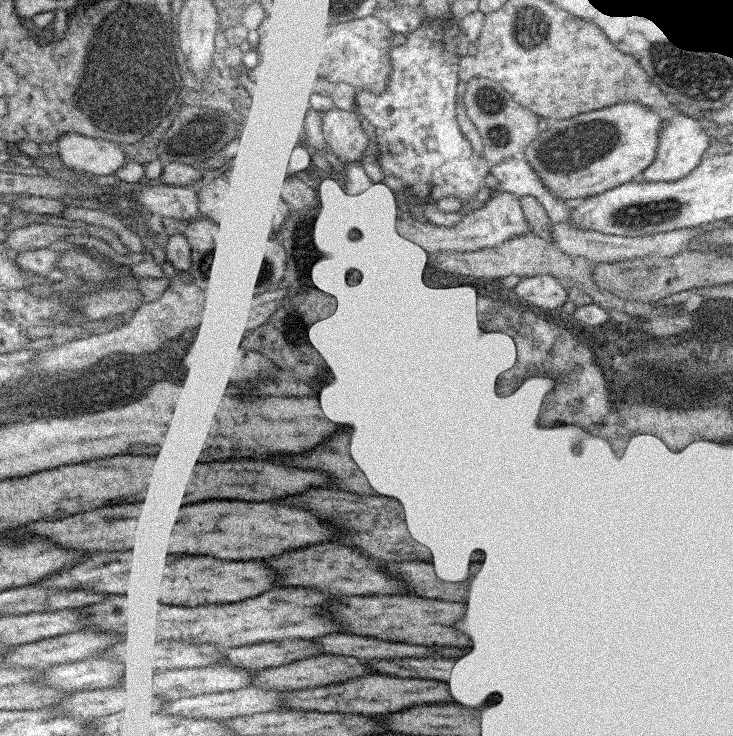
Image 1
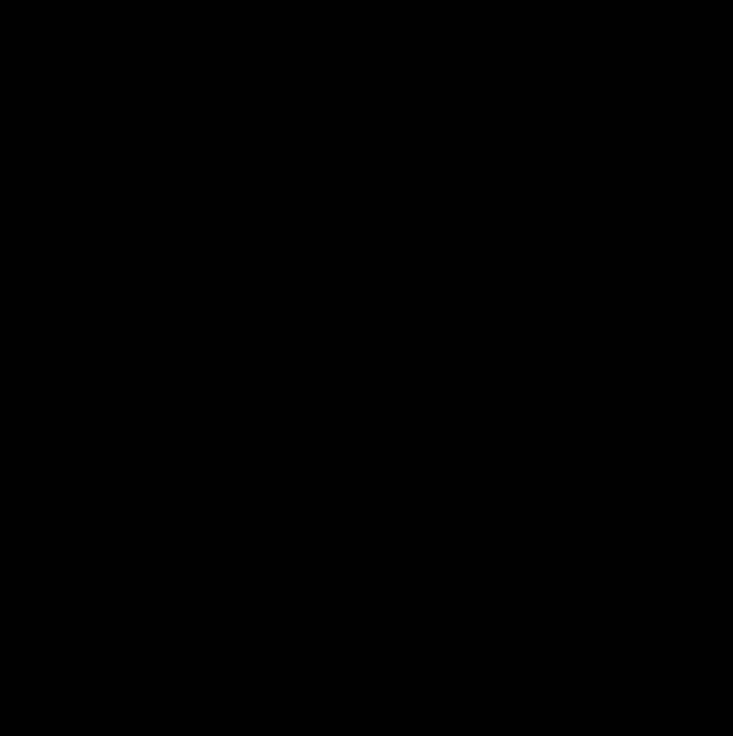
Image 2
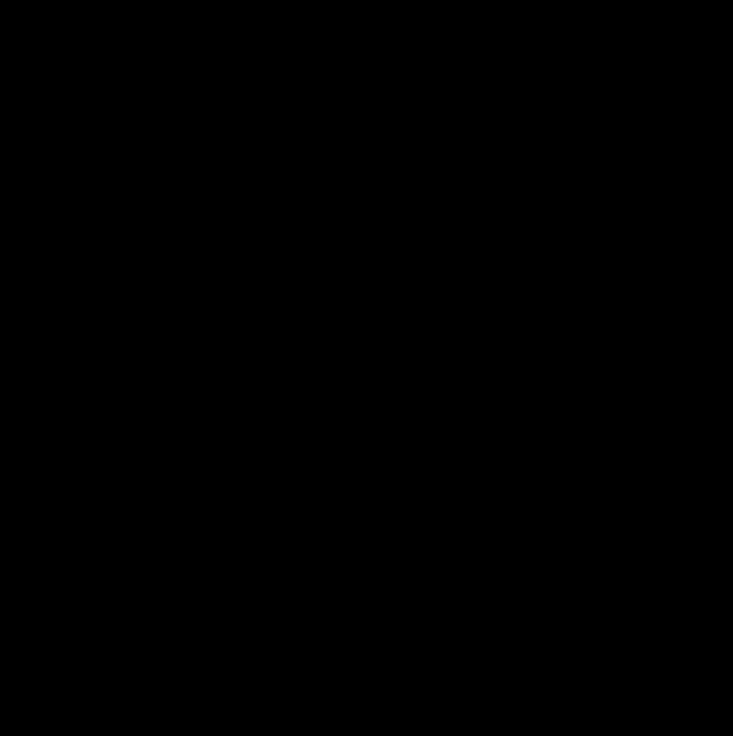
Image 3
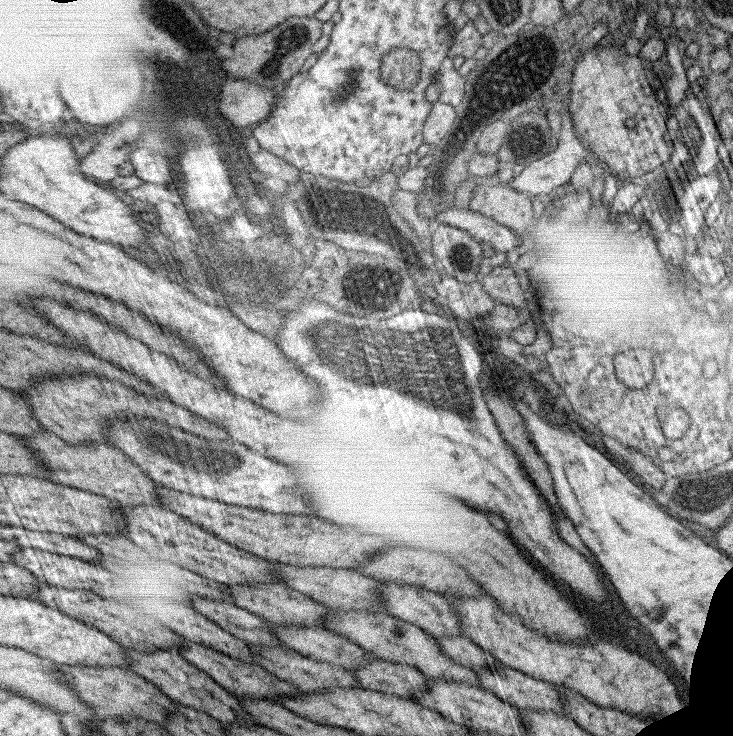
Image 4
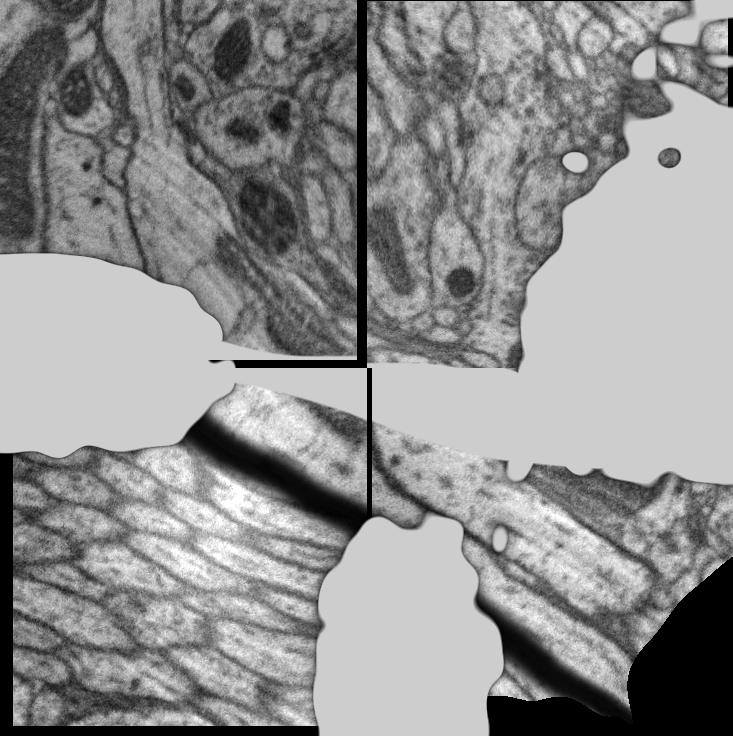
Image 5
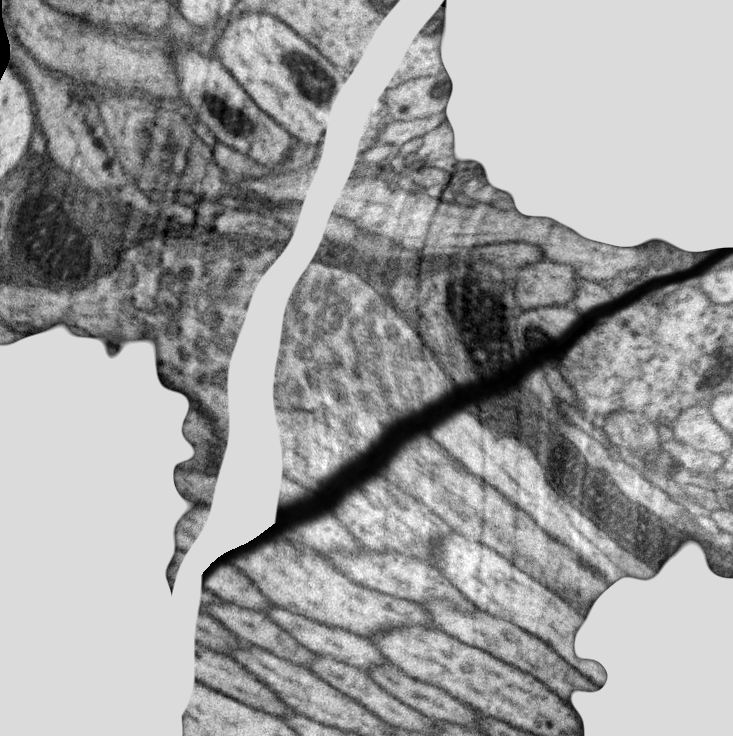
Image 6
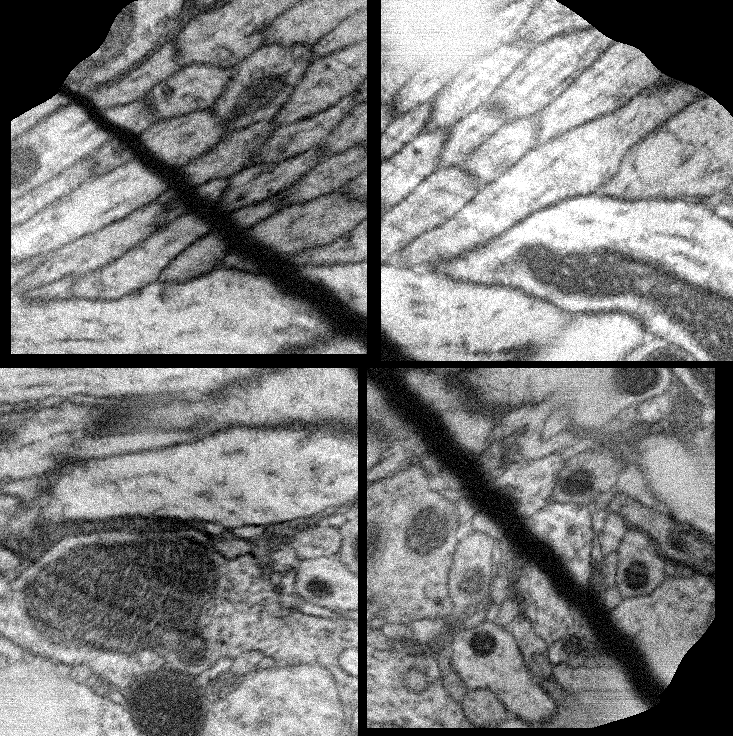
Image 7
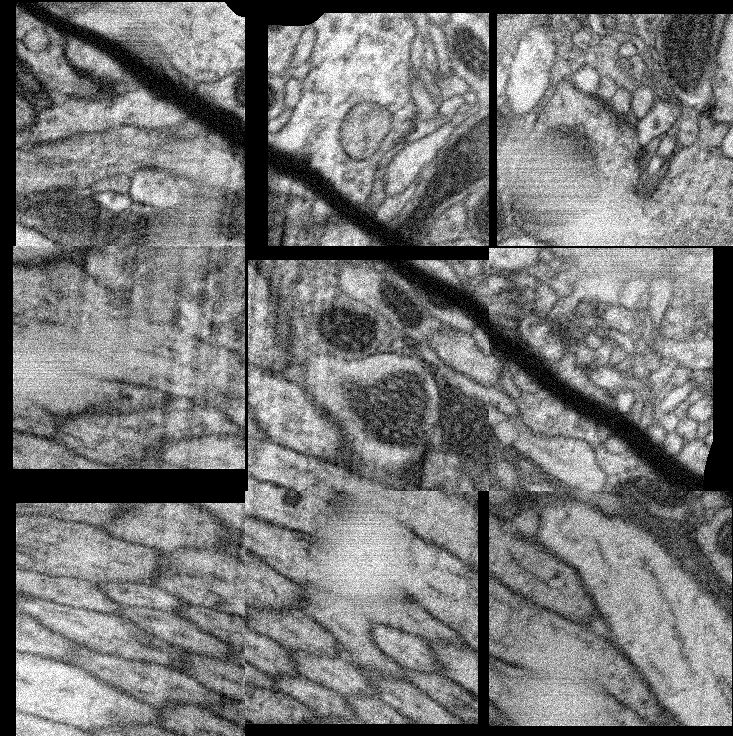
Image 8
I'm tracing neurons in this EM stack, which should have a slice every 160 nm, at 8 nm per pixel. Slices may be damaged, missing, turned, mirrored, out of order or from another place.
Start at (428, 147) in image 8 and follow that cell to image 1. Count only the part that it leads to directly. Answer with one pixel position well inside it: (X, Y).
(346, 140)

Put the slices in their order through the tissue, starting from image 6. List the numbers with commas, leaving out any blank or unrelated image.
6, 1, 8, 4, 5, 7

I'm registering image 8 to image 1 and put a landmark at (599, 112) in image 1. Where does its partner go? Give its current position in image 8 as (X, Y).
(158, 54)

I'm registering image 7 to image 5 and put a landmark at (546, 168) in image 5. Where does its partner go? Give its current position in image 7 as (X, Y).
(334, 693)

